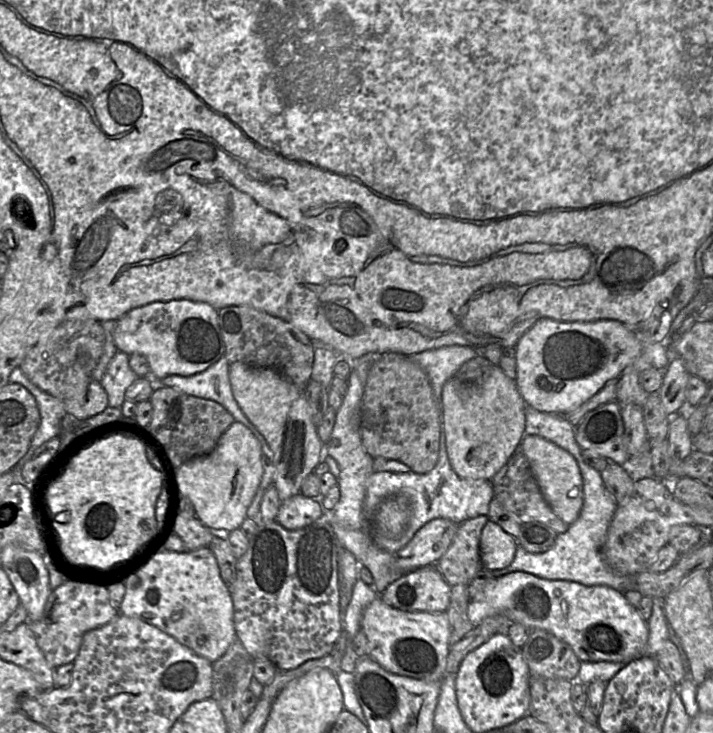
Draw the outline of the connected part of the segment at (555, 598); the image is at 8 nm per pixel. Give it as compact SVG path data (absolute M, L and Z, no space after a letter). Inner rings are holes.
M513 572L492 580L478 591L468 604L467 616L473 626L495 615L505 615L512 624L521 624L529 630L545 630L567 643L581 662L624 662L644 656L648 640L647 621L624 594L604 585L585 586L566 580L542 579L526 572Z

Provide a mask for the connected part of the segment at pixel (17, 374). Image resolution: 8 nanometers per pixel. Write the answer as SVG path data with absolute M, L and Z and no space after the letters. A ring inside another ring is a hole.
M19 367L11 372L9 383L21 384L35 397L41 416L40 425L32 438L27 453L17 463L17 468L19 468L20 472L22 466L31 460L38 447L60 435L61 422L67 416L67 412L64 404L59 399L34 385Z

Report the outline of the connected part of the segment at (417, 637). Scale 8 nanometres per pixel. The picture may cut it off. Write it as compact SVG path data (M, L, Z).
M376 598L363 611L361 630L368 643L368 656L386 671L423 681L439 681L445 676L449 645L446 612L405 612Z

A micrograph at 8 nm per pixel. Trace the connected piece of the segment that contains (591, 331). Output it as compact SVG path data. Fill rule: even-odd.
M541 318L519 338L514 349L516 359L514 381L526 405L539 412L558 415L576 410L601 390L608 381L619 378L625 368L643 354L647 355L650 367L666 369L670 362L665 343L655 343L644 348L632 328L616 320L564 322Z

